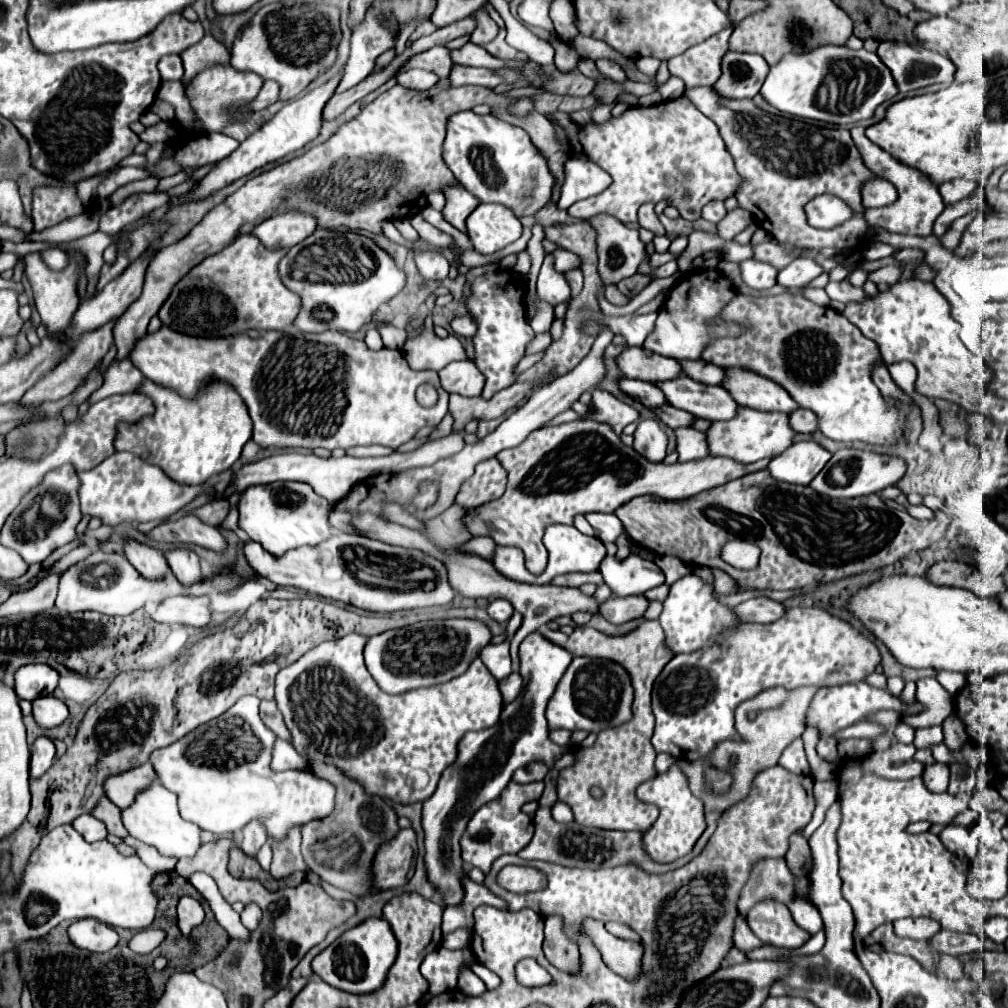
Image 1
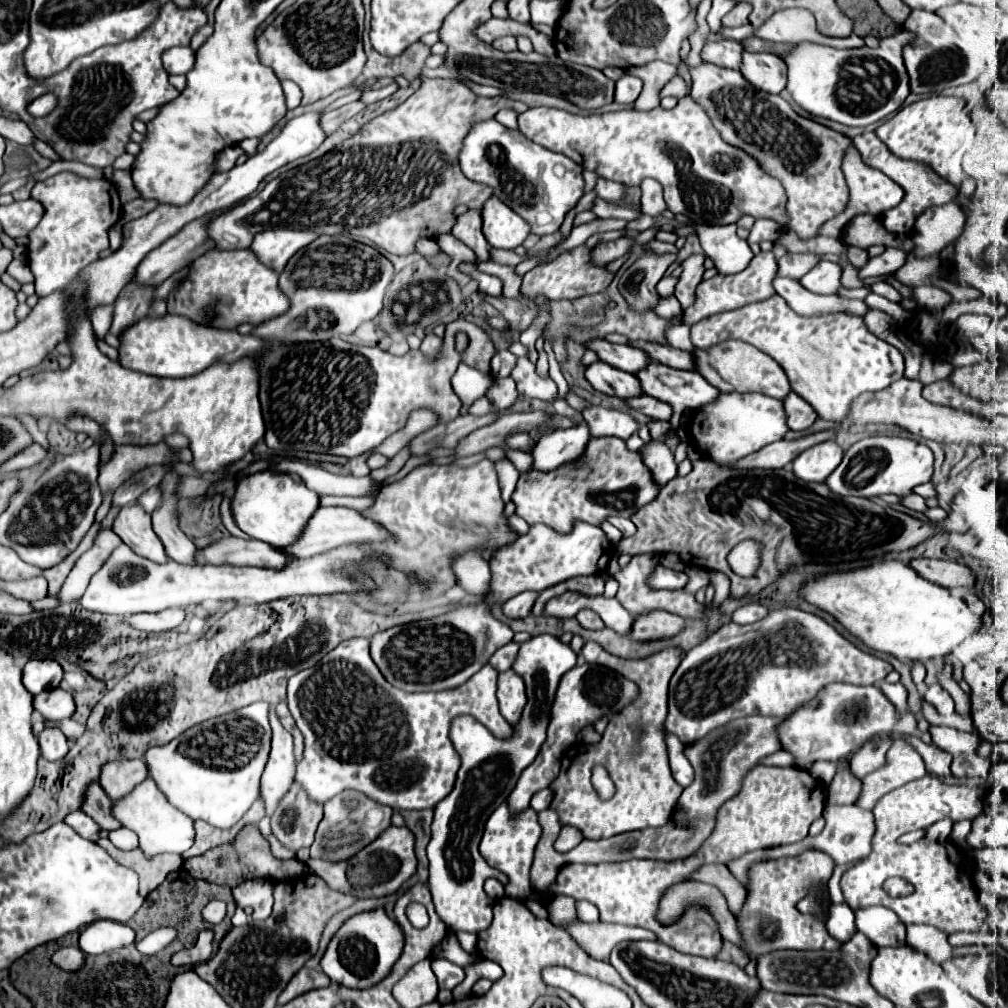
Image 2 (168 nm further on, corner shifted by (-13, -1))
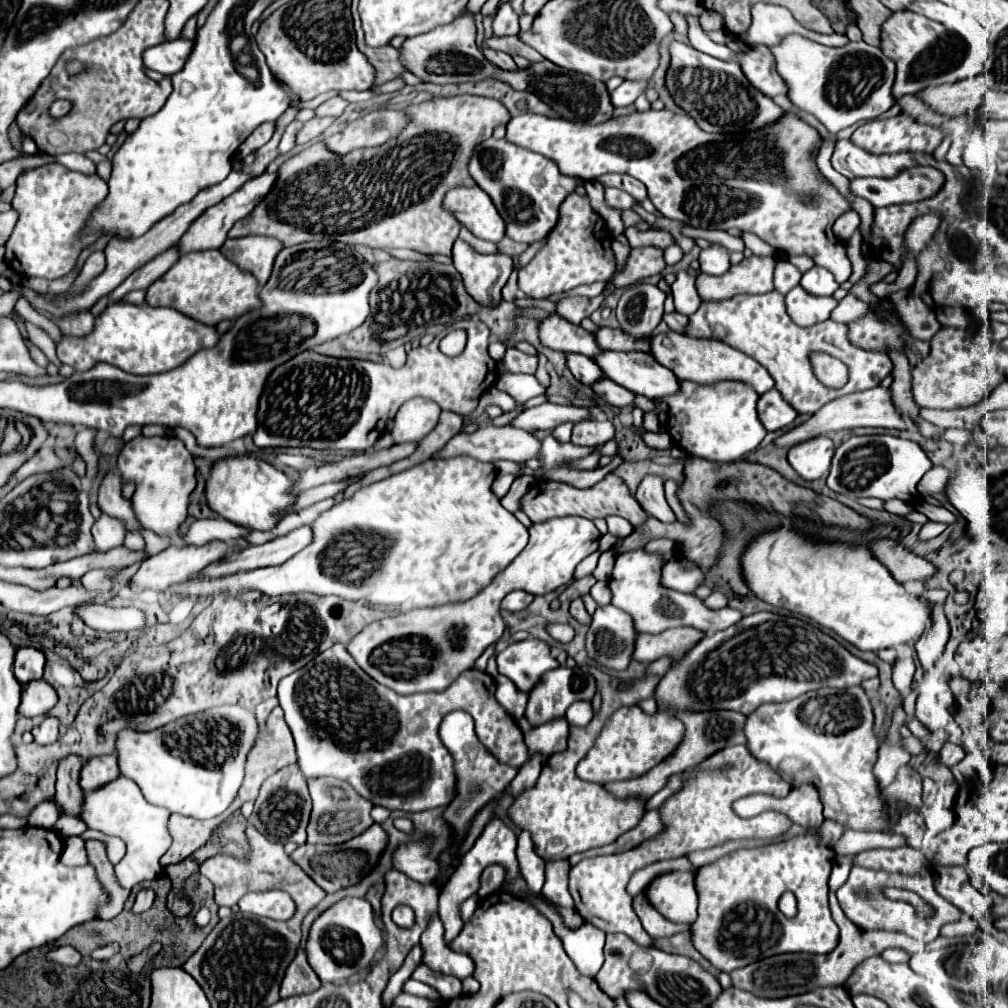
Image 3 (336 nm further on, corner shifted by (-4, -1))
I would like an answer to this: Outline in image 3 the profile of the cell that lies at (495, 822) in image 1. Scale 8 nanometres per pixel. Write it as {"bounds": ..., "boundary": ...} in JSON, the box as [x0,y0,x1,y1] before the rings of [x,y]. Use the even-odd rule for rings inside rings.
{"bounds":[478,865,504,897],"boundary":[[[490,865],[488,869],[484,869],[482,877],[480,877],[480,889],[478,889],[478,897],[488,897],[490,893],[498,891],[502,887],[504,881],[504,869],[498,865]]]}

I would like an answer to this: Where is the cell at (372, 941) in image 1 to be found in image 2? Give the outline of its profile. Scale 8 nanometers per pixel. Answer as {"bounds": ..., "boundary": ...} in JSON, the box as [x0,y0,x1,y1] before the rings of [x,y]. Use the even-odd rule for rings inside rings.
{"bounds":[321,907,403,989],"boundary":[[[379,907],[367,913],[359,913],[347,919],[335,933],[321,959],[321,969],[333,983],[351,989],[369,989],[391,973],[391,967],[403,953],[403,943],[403,931],[399,923],[389,919],[385,909]]]}

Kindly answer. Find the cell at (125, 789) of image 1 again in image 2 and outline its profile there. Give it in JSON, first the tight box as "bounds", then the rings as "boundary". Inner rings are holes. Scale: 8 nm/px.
{"bounds":[99,759,149,801],"boundary":[[[143,759],[111,761],[101,771],[101,781],[99,783],[113,801],[119,801],[125,795],[129,795],[147,777],[149,777],[149,769],[147,769]]]}

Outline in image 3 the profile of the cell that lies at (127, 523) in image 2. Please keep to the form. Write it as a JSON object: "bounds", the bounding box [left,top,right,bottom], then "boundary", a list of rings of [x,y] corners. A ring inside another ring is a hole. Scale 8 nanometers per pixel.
{"bounds":[98,471,142,531],"boundary":[[[108,471],[106,477],[102,479],[100,489],[98,489],[98,507],[106,515],[122,519],[126,523],[128,531],[130,529],[142,529],[134,517],[132,503],[122,497],[122,479],[116,471]]]}

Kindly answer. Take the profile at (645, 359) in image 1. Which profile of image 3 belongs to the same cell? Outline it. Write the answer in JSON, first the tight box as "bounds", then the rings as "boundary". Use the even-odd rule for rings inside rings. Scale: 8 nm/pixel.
{"bounds":[538,313,602,357],"boundary":[[[558,313],[542,319],[538,327],[540,343],[562,353],[582,353],[586,357],[596,357],[602,349],[596,345],[592,333],[584,331],[580,325],[574,325],[560,317]]]}

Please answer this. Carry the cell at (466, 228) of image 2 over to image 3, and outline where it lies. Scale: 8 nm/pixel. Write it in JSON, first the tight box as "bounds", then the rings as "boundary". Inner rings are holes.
{"bounds":[452,239,514,307],"boundary":[[[458,239],[454,243],[452,261],[472,299],[484,307],[496,307],[502,301],[500,291],[514,269],[514,263],[508,255],[482,255]]]}

